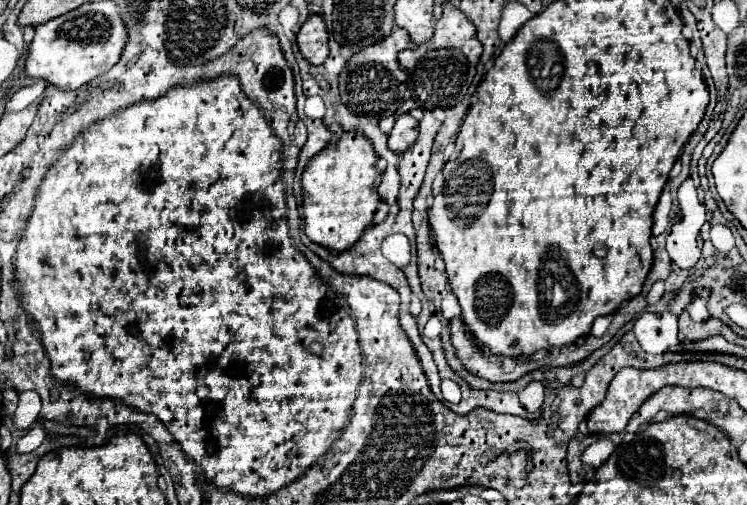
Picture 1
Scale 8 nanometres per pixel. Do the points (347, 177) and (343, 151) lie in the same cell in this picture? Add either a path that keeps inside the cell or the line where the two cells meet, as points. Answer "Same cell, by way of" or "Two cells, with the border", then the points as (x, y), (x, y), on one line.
Same cell, by way of (342, 165)

